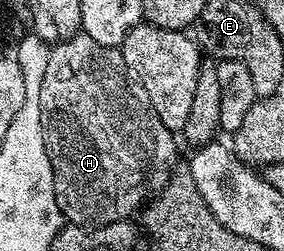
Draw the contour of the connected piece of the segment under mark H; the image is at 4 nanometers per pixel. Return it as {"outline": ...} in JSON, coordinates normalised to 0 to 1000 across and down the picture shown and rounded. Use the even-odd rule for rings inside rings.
{"outline":[[[268,135],[246,151],[222,151],[204,171],[208,179],[197,171],[183,187],[173,215],[173,263],[158,263],[158,311],[144,359],[151,546],[165,558],[173,645],[187,661],[187,757],[201,789],[201,821],[232,888],[289,892],[310,908],[352,908],[415,876],[472,865],[535,781],[560,777],[560,761],[602,721],[602,689],[623,669],[623,653],[616,653],[620,530],[595,522],[581,486],[567,486],[567,470],[553,470],[553,438],[539,438],[539,406],[525,406],[525,375],[511,375],[511,343],[493,335],[468,299],[461,267],[440,247],[419,191],[356,183],[356,167],[327,167],[327,151],[313,151],[303,135]]]}

